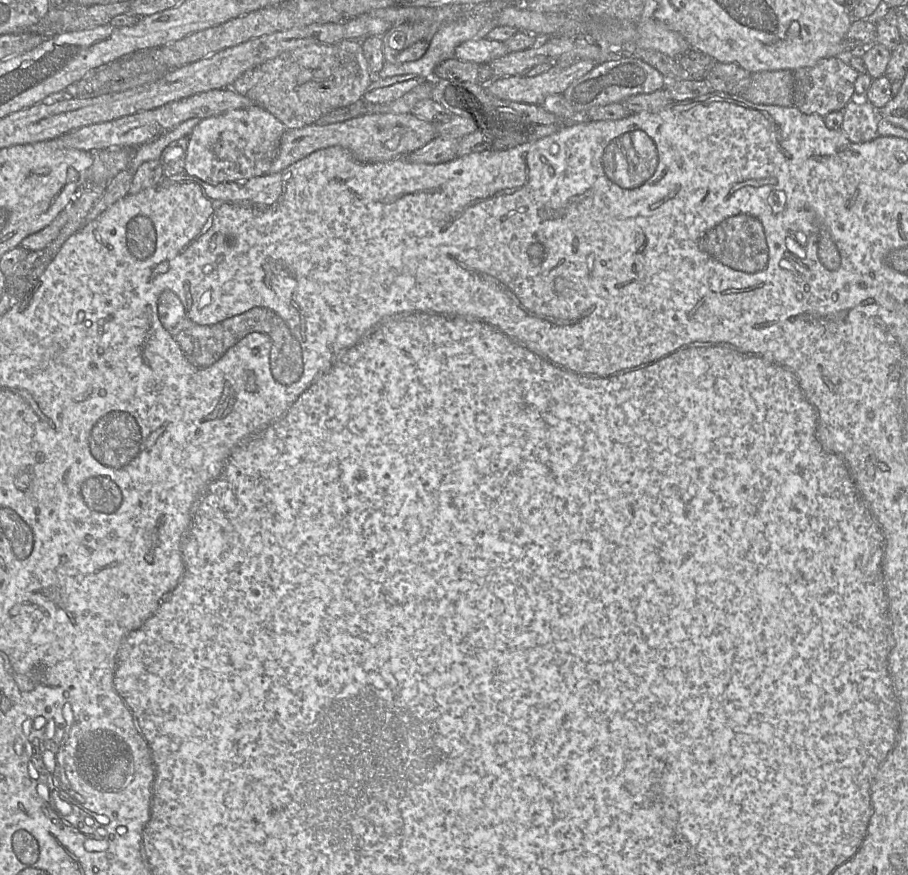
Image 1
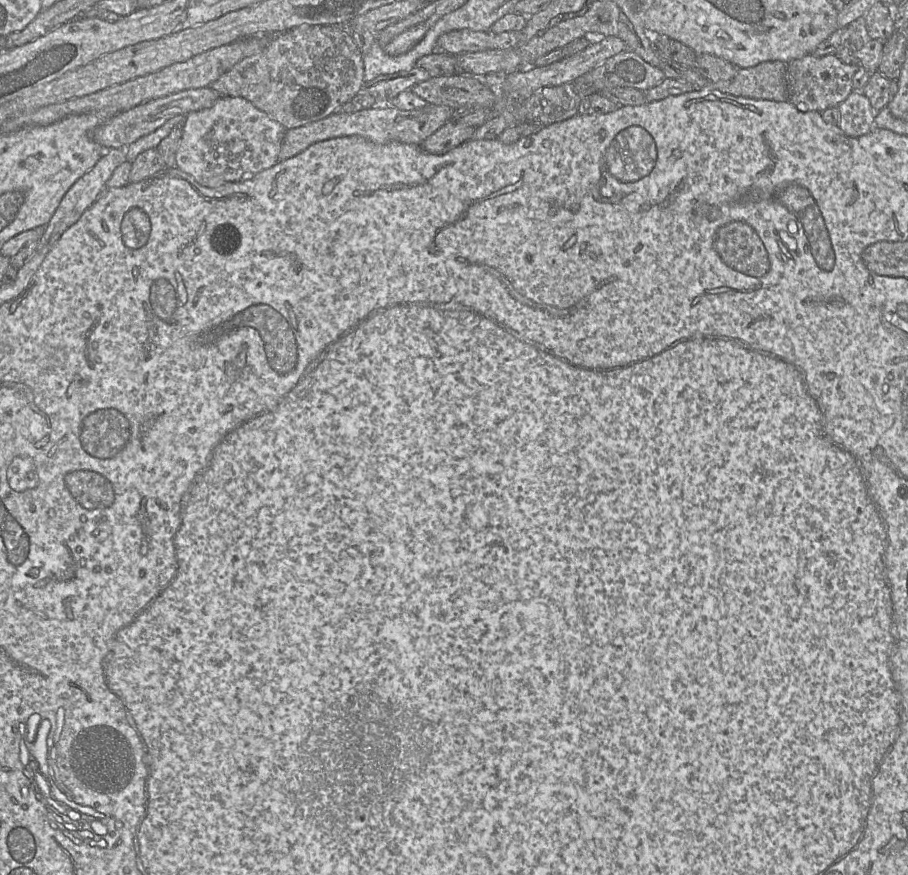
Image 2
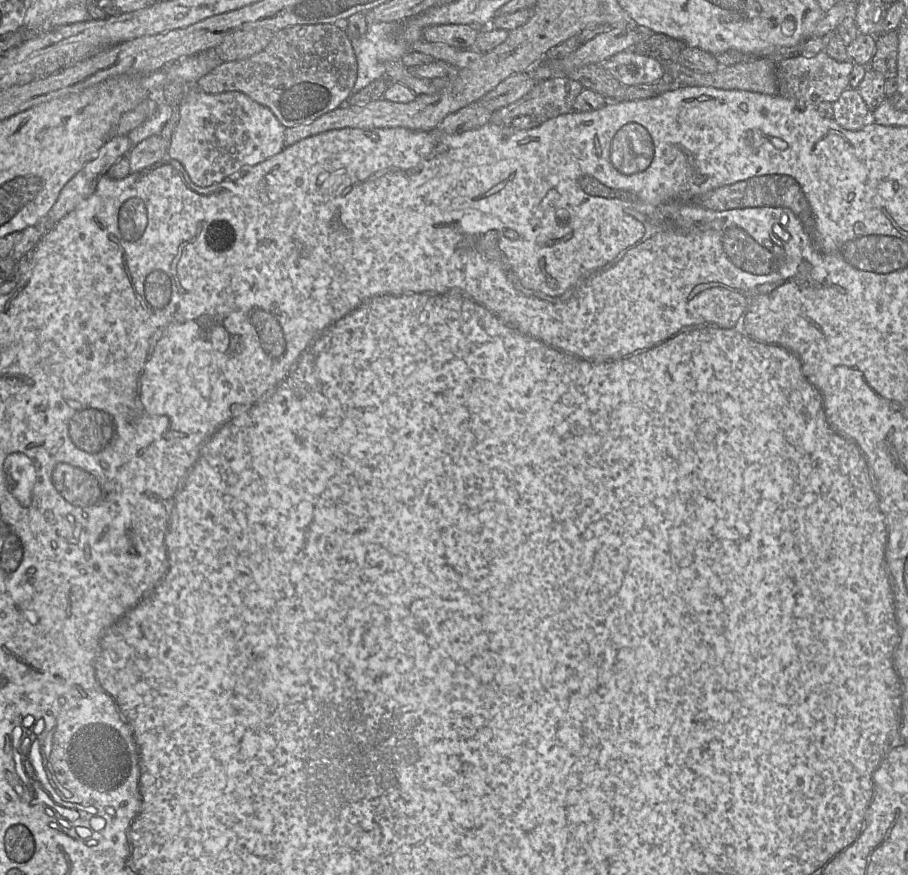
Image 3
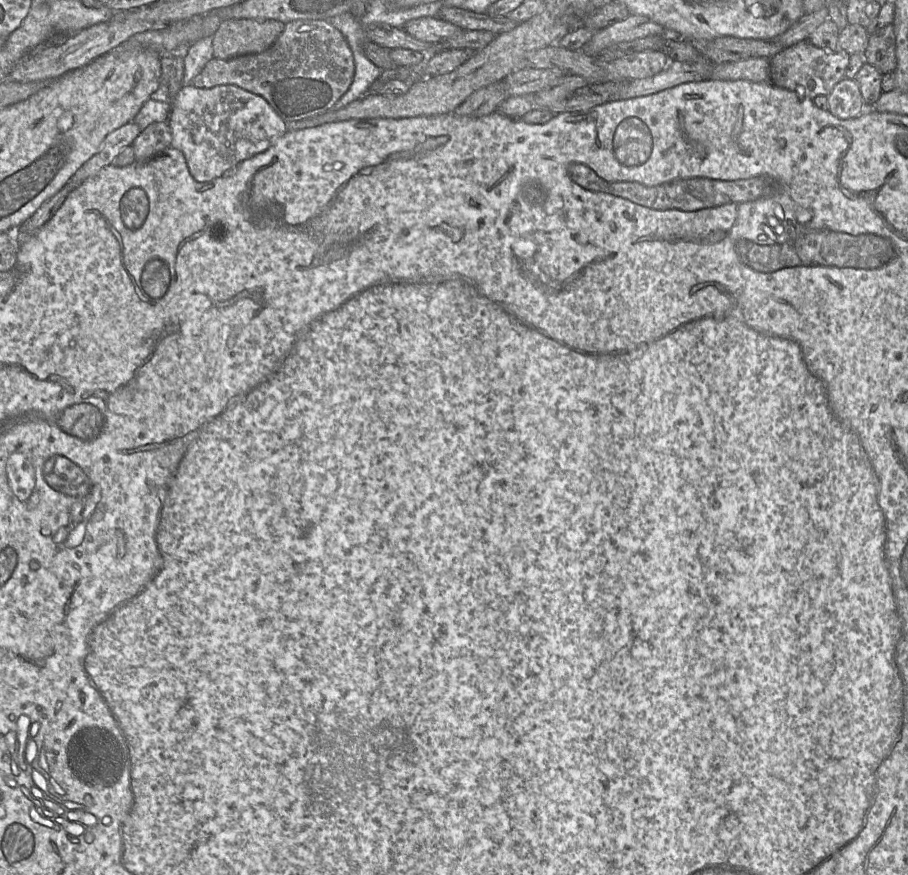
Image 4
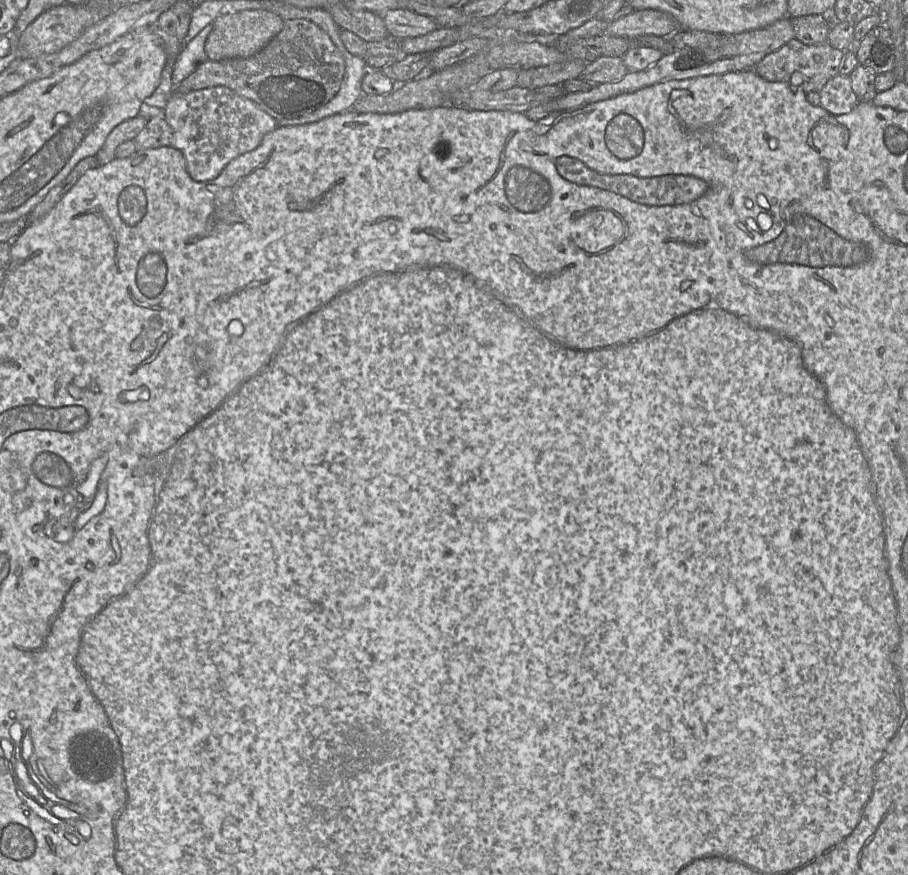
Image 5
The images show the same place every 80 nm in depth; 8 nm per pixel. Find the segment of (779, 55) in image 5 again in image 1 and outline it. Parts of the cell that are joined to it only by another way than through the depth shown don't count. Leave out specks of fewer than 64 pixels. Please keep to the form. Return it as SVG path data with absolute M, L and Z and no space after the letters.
M843 57L823 58L813 66L798 68L793 71L793 106L802 113L818 114L822 117L833 111L843 112L851 100L858 98L855 96L854 84L859 74Z

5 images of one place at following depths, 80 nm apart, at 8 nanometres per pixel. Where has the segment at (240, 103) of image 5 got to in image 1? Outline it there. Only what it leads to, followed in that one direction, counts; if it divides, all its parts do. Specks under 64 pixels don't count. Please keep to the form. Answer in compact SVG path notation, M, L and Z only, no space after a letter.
M257 105L201 119L188 138L184 173L213 186L267 175L285 131L277 118Z

